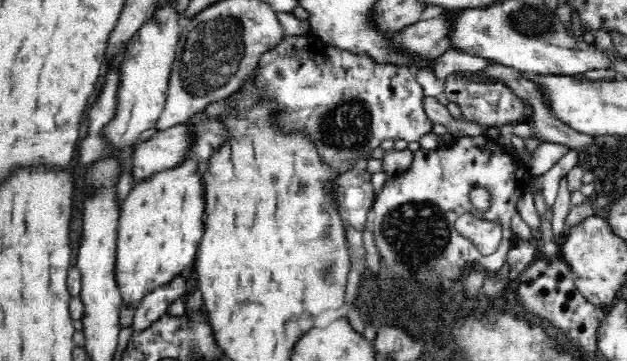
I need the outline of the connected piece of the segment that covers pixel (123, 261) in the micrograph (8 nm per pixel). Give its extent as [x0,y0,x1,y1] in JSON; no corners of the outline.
[117,152,206,304]

